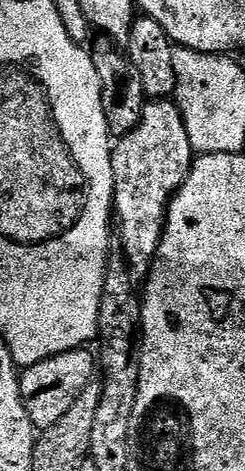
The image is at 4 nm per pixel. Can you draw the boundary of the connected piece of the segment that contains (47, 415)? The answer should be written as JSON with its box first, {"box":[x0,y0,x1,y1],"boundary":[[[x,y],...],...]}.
{"box":[19,347,97,430],"boundary":[[[86,347],[74,348],[65,354],[57,354],[53,358],[45,358],[45,362],[37,362],[33,366],[22,369],[19,377],[21,402],[25,406],[25,414],[29,414],[31,425],[36,430],[53,426],[53,422],[63,417],[77,402],[81,390],[89,386],[97,376],[97,356]]]}

